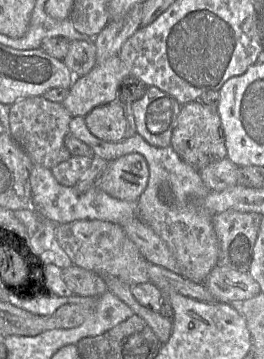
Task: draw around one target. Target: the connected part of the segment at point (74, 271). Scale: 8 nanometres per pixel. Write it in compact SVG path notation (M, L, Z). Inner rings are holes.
M76 265L62 269L62 279L79 296L100 296L108 290L101 276Z

